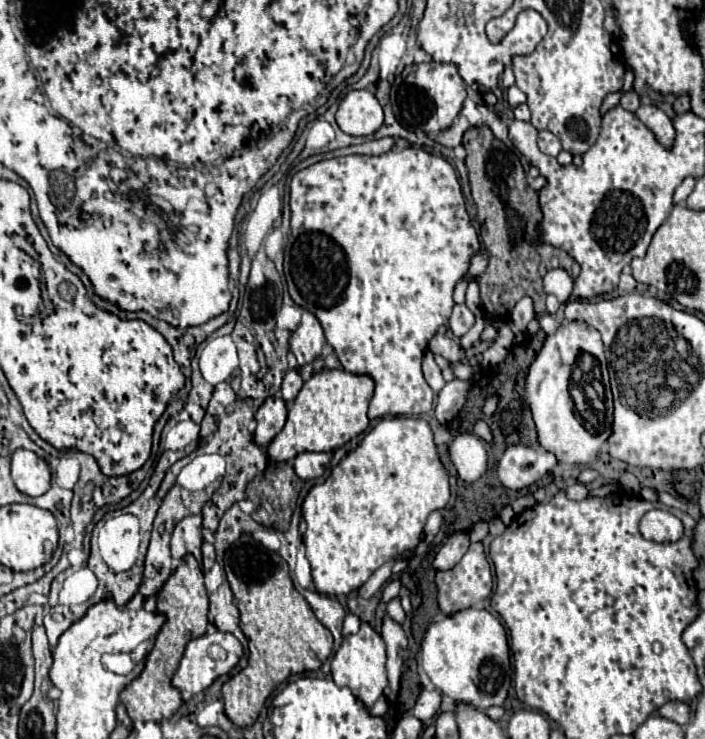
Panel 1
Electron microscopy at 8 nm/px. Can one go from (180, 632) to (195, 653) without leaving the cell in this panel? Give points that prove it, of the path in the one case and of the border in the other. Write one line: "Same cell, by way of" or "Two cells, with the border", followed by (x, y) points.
Two cells, with the border (181, 691), (172, 684), (172, 678), (176, 670), (178, 670), (184, 650), (188, 642), (200, 638), (200, 636), (209, 631)

